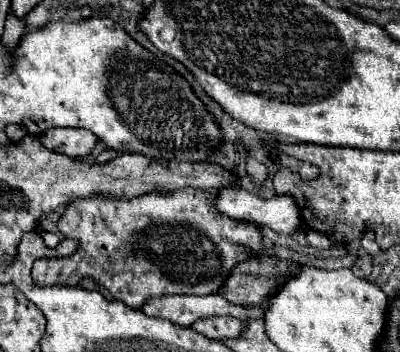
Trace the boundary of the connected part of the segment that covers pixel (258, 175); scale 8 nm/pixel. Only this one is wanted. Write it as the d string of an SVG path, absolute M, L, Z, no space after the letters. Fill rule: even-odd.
M251 157L247 159L246 171L251 175L252 180L259 185L264 185L268 178L268 169L265 168L265 165L258 161L252 161Z

